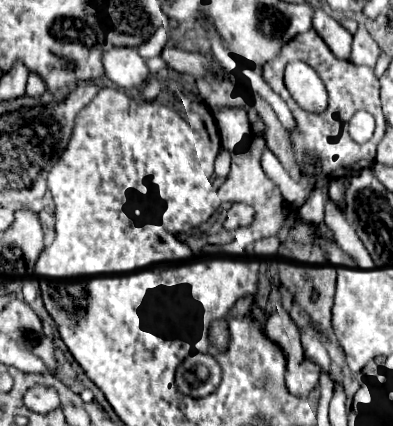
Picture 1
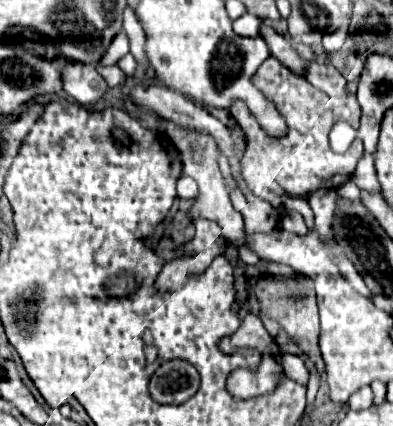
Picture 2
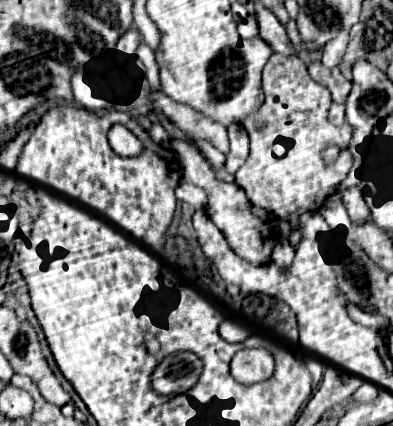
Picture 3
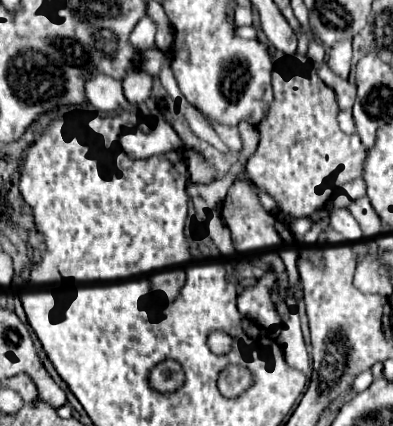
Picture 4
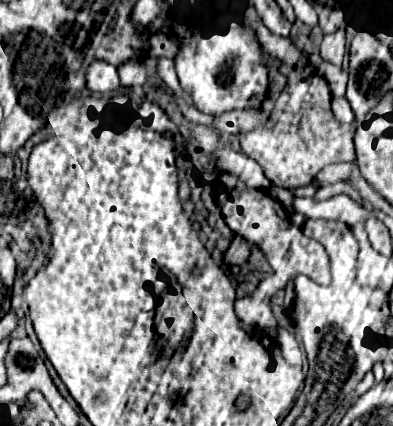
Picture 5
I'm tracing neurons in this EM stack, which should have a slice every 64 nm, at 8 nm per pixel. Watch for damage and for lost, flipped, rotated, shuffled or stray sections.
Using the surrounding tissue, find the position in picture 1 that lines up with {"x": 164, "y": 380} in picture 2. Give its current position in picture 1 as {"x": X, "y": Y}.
{"x": 189, "y": 370}

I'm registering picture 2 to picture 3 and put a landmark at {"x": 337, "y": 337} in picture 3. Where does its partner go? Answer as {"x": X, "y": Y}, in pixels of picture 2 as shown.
{"x": 352, "y": 314}

